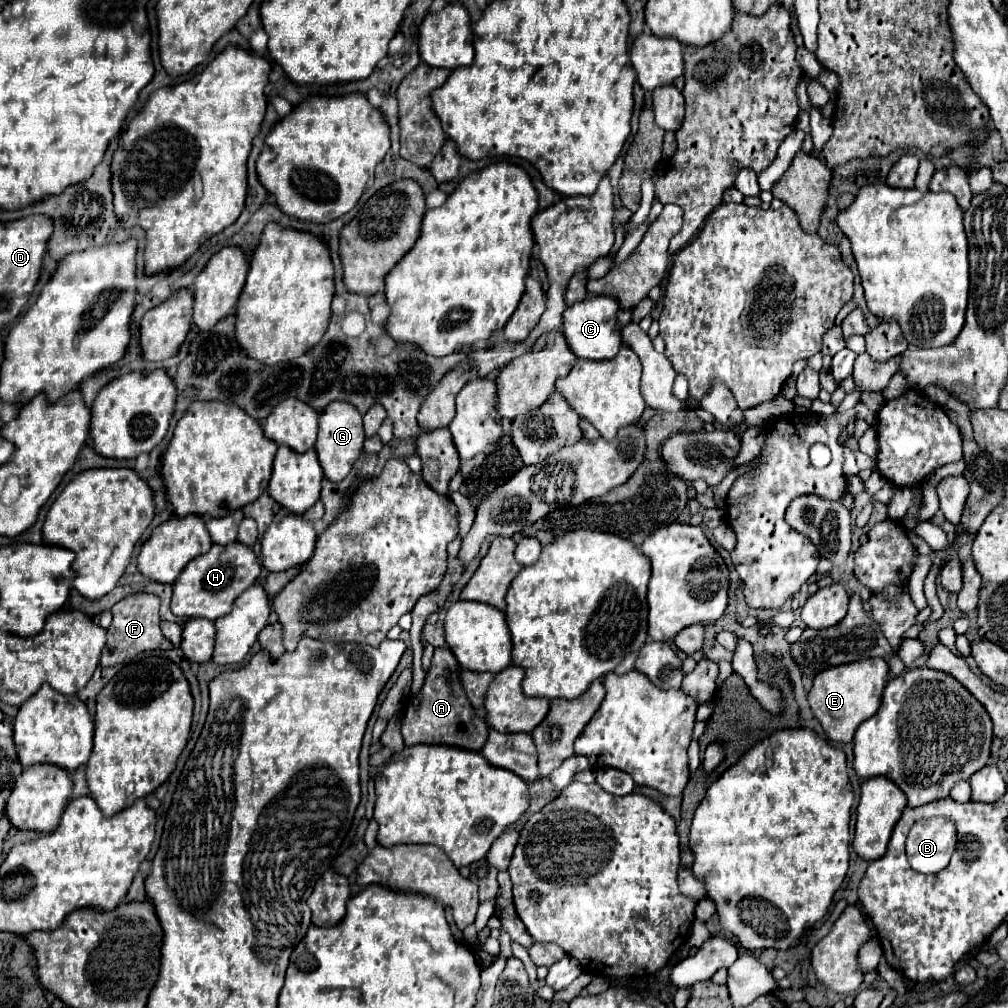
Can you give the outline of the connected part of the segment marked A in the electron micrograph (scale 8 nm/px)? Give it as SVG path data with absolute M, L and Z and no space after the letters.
M447 646L435 650L431 672L425 676L425 684L421 692L417 694L417 698L409 698L405 702L403 718L401 718L401 734L405 746L443 744L443 746L455 746L455 748L479 752L487 742L489 726L475 712L471 716L471 704L459 680L459 664Z

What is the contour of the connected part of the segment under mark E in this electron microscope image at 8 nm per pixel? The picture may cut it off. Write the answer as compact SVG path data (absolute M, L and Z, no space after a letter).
M871 658L843 664L839 668L827 668L813 678L809 706L831 742L851 742L857 726L879 710L881 694L887 684L887 668L883 658Z

